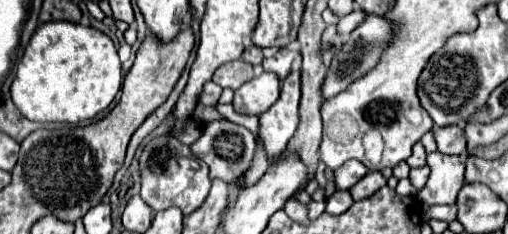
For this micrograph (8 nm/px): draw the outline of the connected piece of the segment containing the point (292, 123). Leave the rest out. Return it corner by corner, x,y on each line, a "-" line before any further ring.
292,71
282,81
280,99
258,117
260,119
258,145
266,151
268,159
286,151
286,145
298,127
298,101
300,101
300,73

